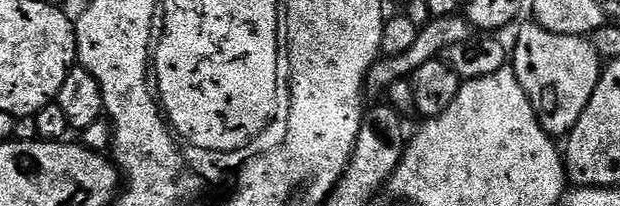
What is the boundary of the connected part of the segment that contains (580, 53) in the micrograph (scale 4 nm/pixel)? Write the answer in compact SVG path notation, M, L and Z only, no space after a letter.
M533 20L526 21L517 27L518 39L514 46L512 42L514 75L520 80L526 100L532 104L534 115L547 134L569 135L584 108L588 108L592 92L596 92L596 84L604 69L603 59L599 58L589 37L560 36L556 32L548 32Z

